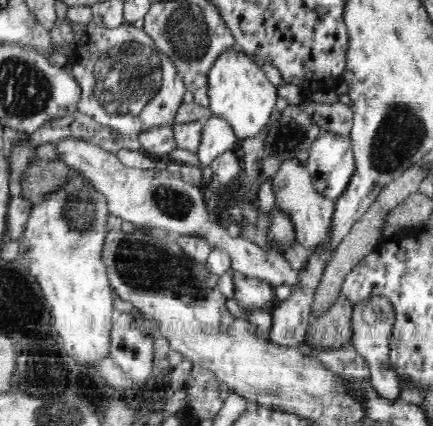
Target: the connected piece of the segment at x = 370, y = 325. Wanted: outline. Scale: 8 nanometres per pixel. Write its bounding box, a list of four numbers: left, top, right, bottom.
[352,298,402,404]

